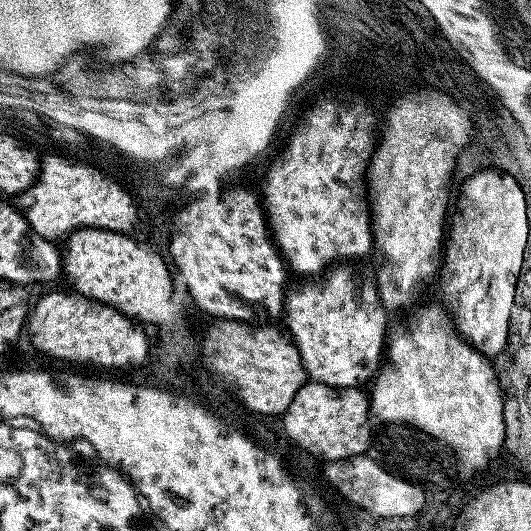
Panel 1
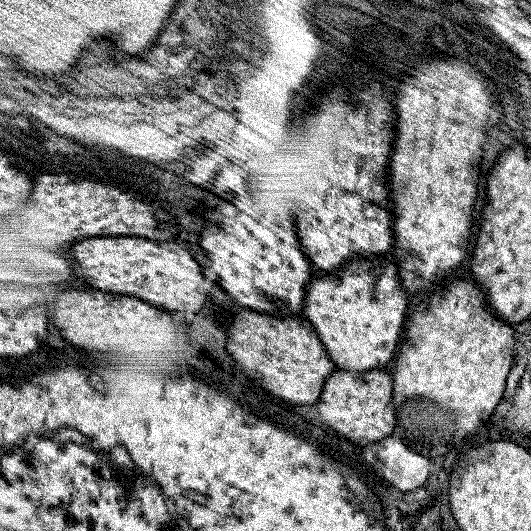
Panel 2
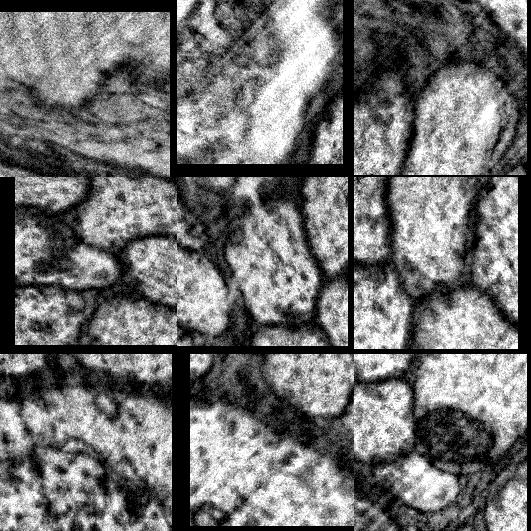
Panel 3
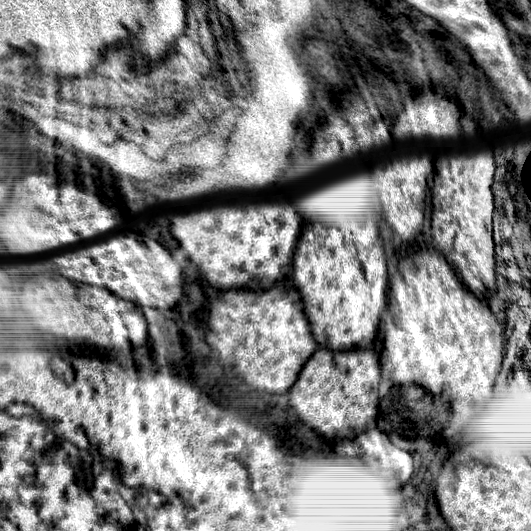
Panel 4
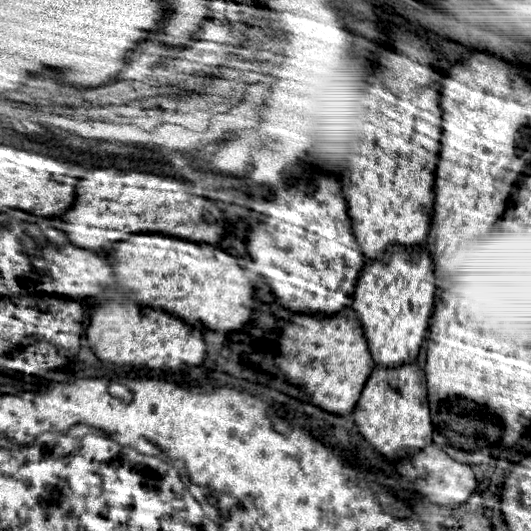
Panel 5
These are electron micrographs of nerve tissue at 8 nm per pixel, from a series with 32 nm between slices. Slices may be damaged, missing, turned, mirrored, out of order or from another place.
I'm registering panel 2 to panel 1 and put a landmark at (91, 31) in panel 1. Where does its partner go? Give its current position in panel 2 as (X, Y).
(99, 27)

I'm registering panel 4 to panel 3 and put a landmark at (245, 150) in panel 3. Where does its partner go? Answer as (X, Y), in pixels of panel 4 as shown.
(228, 179)

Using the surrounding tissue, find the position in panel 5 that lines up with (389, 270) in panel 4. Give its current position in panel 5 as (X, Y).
(434, 300)

